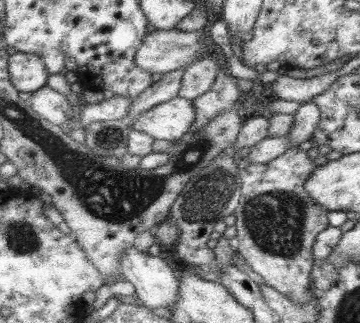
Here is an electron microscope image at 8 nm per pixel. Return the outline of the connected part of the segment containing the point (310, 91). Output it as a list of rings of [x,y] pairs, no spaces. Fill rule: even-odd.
[[[331,71],[318,76],[313,76],[307,79],[292,78],[281,74],[267,86],[268,89],[273,89],[277,98],[292,104],[298,105],[305,101],[311,101],[314,96],[321,94],[329,88],[332,82],[337,78],[337,71]]]

